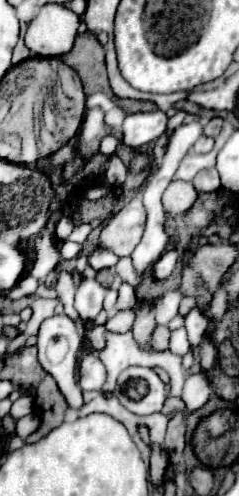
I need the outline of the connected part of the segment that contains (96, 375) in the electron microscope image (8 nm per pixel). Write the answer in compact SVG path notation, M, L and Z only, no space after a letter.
M89 353L79 365L79 383L83 391L99 391L105 381L105 369L97 353Z

